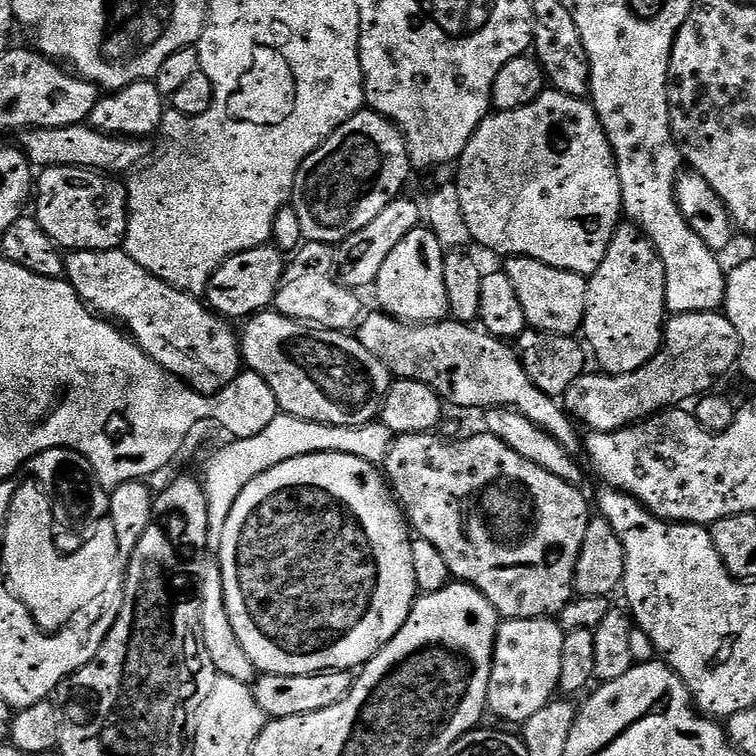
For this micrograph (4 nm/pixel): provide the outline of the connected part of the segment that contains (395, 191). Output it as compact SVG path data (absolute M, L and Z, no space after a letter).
M371 110L354 114L298 170L290 208L296 211L303 239L339 246L350 234L370 226L390 202L401 199L400 191L413 172L404 133L391 120Z

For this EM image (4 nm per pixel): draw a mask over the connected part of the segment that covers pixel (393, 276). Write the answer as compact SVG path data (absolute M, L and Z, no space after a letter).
M421 226L410 230L402 242L386 258L382 271L378 274L374 285L379 311L386 312L395 320L410 324L437 324L440 320L449 319L448 299L446 298L446 282L444 281L444 257L446 250L438 242L438 238L428 227Z

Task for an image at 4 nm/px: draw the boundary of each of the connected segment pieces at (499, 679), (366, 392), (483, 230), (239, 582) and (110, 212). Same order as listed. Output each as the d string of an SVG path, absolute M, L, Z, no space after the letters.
M555 619L504 620L496 632L488 683L488 707L500 720L523 726L557 695L565 631Z
M265 310L256 313L242 328L242 360L251 371L257 372L274 390L274 398L280 404L281 413L297 416L310 422L322 422L330 426L362 426L371 424L379 417L380 407L394 379L388 367L355 335L335 332L329 328L305 326L286 318L281 312Z
M545 90L522 110L489 114L468 140L458 167L460 173L454 183L458 198L462 198L466 226L470 226L477 245L497 252L500 258L525 256L587 277L602 266L602 258L606 258L616 226L622 220L620 179L608 136L587 99Z
M310 454L302 458L294 458L290 462L282 462L266 474L258 474L238 494L238 502L230 510L230 518L226 518L226 526L218 537L220 557L218 563L222 582L226 610L230 614L230 626L234 626L234 634L238 634L238 642L242 642L242 650L246 650L248 660L254 662L257 673L260 674L314 674L330 670L359 669L406 622L412 613L412 605L418 599L418 589L414 578L414 554L412 553L413 537L410 535L410 525L404 518L404 509L396 502L396 497L388 481L382 475L377 465L366 462L362 458L354 458L350 454Z
M58 166L57 168L46 168L39 173L38 179L34 184L34 204L36 200L36 209L34 215L36 220L42 226L42 230L46 230L46 234L50 234L50 238L54 238L54 242L60 245L64 250L75 250L81 252L82 250L114 250L123 245L126 238L126 230L128 229L128 189L123 183L119 184L119 179L113 178L108 174L101 174L93 172L91 168L71 168L70 166Z

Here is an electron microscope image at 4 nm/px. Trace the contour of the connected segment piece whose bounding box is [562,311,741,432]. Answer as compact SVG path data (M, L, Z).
M682 312L673 315L666 323L664 342L658 355L636 371L624 375L610 375L601 372L586 372L580 376L562 398L565 411L581 425L595 432L613 432L627 428L643 419L661 411L679 407L682 402L693 401L702 395L711 393L718 380L734 368L739 361L741 340L734 324L725 313L714 312Z

